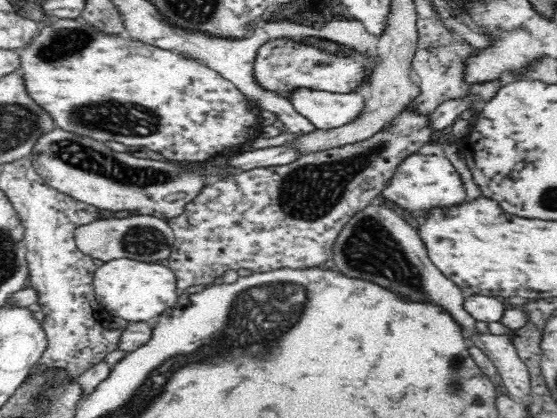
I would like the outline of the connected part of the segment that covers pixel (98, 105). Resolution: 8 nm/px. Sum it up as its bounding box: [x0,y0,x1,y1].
[18,18,261,163]

